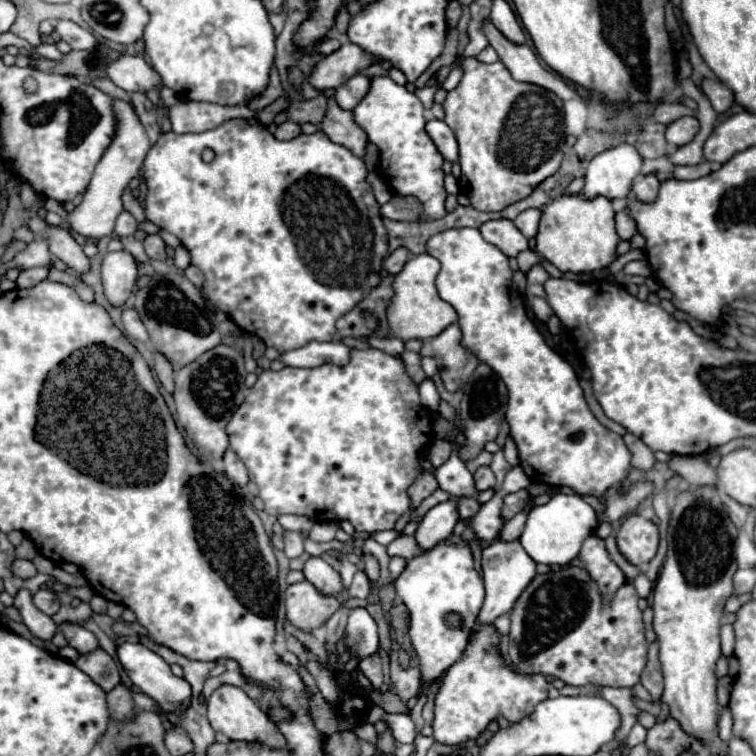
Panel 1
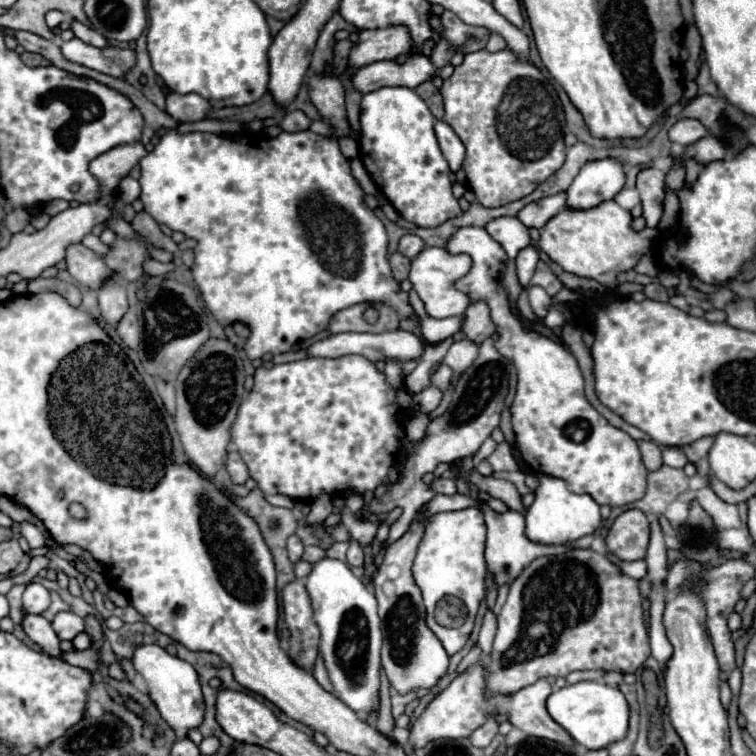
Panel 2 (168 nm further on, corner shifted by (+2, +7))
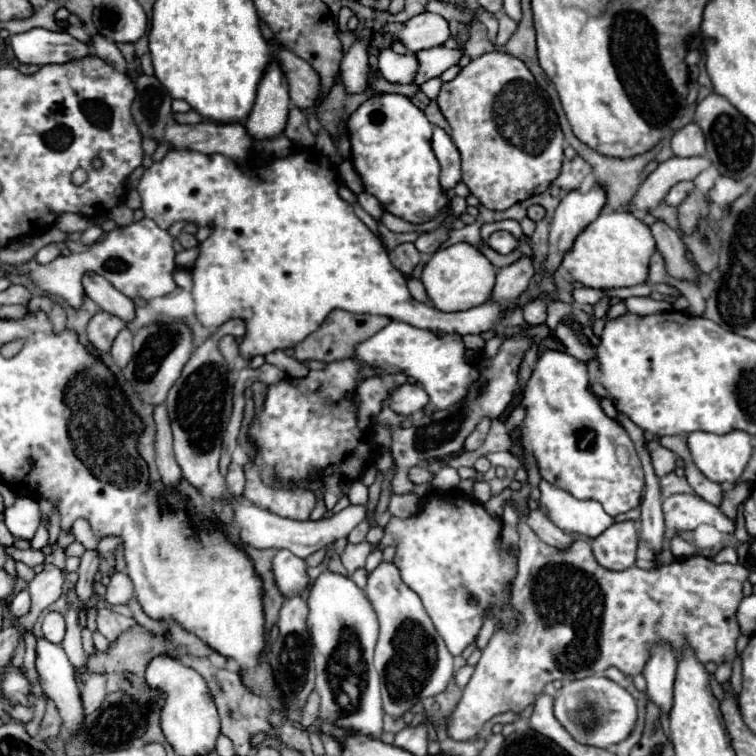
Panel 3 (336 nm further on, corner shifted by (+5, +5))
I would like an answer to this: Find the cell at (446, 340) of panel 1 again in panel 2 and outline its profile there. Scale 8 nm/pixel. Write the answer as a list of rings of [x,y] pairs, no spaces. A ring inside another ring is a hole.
[[[484,302],[470,304],[462,318],[462,332],[470,342],[482,344],[486,338],[494,334],[494,324],[490,320],[490,310]]]

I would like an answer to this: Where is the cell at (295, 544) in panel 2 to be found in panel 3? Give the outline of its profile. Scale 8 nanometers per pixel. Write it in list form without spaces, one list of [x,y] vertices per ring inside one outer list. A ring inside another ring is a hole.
[[[279,550],[273,558],[273,578],[279,594],[283,598],[291,598],[293,594],[301,594],[309,586],[307,566],[301,558],[291,554],[289,550]]]

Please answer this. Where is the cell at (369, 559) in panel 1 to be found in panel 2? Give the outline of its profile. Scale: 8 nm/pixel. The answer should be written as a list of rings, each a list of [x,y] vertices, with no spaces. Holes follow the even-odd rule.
[[[344,508],[344,512],[342,512],[342,524],[348,530],[350,540],[356,540],[362,548],[372,544],[372,540],[376,536],[376,530],[378,530],[378,524],[356,520],[348,508]]]

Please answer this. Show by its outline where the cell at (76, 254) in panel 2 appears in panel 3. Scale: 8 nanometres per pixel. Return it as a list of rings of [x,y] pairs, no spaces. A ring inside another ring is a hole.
[[[87,274],[83,278],[87,296],[99,304],[101,310],[121,318],[123,322],[131,322],[135,318],[135,304],[131,298],[115,290],[105,278],[99,278],[99,274]]]

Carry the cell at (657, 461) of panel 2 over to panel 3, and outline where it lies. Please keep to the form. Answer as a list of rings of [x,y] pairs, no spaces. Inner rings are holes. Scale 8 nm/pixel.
[[[651,440],[647,444],[647,448],[651,452],[651,462],[653,462],[653,468],[655,468],[655,474],[657,476],[665,476],[665,474],[669,474],[669,472],[675,470],[677,456],[671,450],[663,448],[657,440]]]

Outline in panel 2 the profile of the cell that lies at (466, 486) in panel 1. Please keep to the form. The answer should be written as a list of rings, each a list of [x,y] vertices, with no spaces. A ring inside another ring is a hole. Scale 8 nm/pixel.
[[[452,464],[450,468],[452,468],[452,472],[454,472],[454,478],[462,478],[462,480],[474,484],[480,492],[486,492],[488,496],[502,500],[510,510],[516,510],[516,512],[520,510],[520,512],[524,512],[522,502],[520,502],[520,494],[516,492],[514,484],[510,484],[510,482],[506,482],[506,480],[492,478],[492,476],[482,476],[482,474],[476,472],[476,470],[466,472],[460,464]]]

